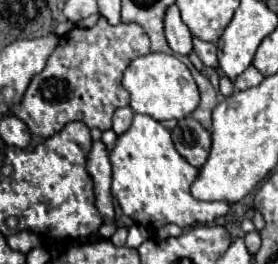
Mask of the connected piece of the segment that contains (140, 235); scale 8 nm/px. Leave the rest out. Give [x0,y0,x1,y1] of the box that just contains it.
[126,223,148,247]

